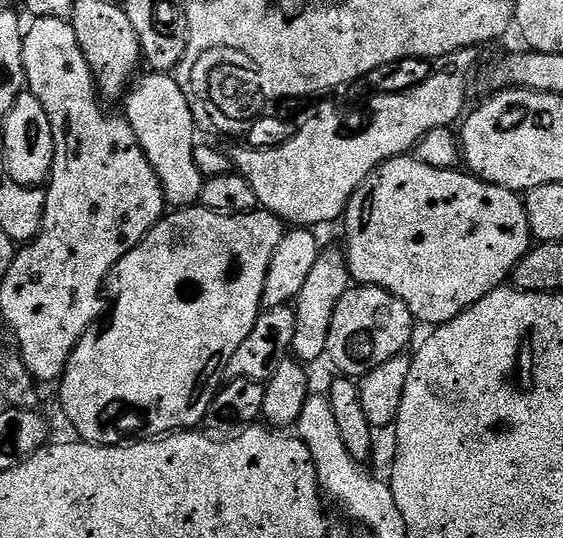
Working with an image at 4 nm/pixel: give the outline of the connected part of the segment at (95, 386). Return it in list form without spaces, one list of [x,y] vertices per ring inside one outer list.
[[[200,205],[173,209],[146,233],[143,241],[139,241],[139,245],[135,245],[135,249],[131,249],[131,253],[124,255],[113,266],[111,287],[113,283],[113,291],[117,294],[117,300],[113,303],[113,312],[110,313],[109,320],[107,320],[107,315],[104,322],[89,327],[87,333],[83,333],[79,345],[75,345],[59,380],[61,407],[65,410],[66,417],[73,422],[74,429],[81,434],[78,436],[84,442],[104,444],[108,440],[105,438],[108,437],[113,422],[124,411],[129,411],[132,407],[141,411],[146,425],[153,430],[150,432],[157,437],[176,433],[182,429],[196,428],[204,420],[211,401],[223,386],[223,380],[226,378],[225,366],[228,365],[231,357],[235,357],[235,349],[239,349],[239,345],[243,345],[243,341],[247,341],[247,333],[251,333],[251,329],[255,329],[255,321],[261,316],[263,310],[261,298],[267,281],[267,269],[271,265],[271,257],[275,253],[275,249],[279,249],[279,241],[285,235],[286,230],[286,224],[282,220],[264,209],[248,211],[246,215],[224,215]]]

